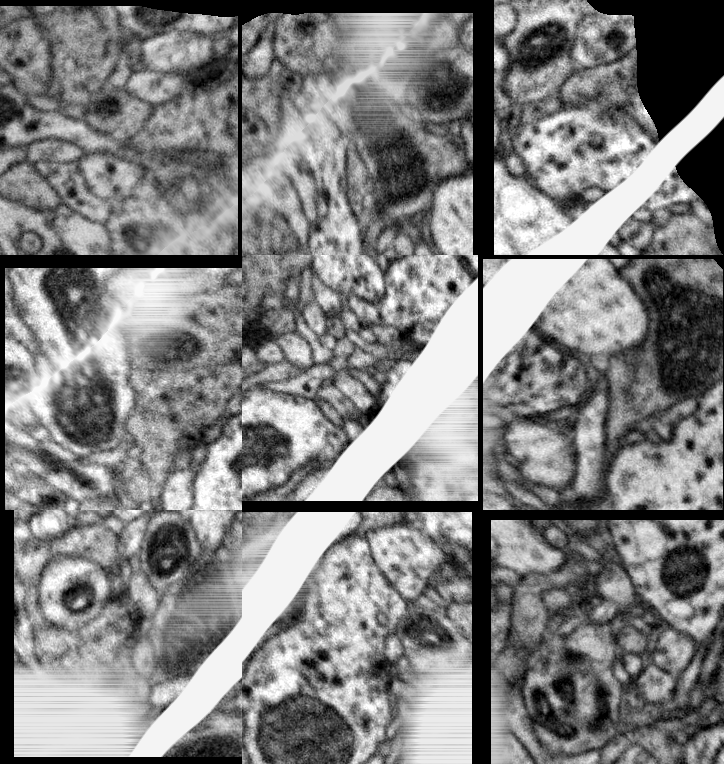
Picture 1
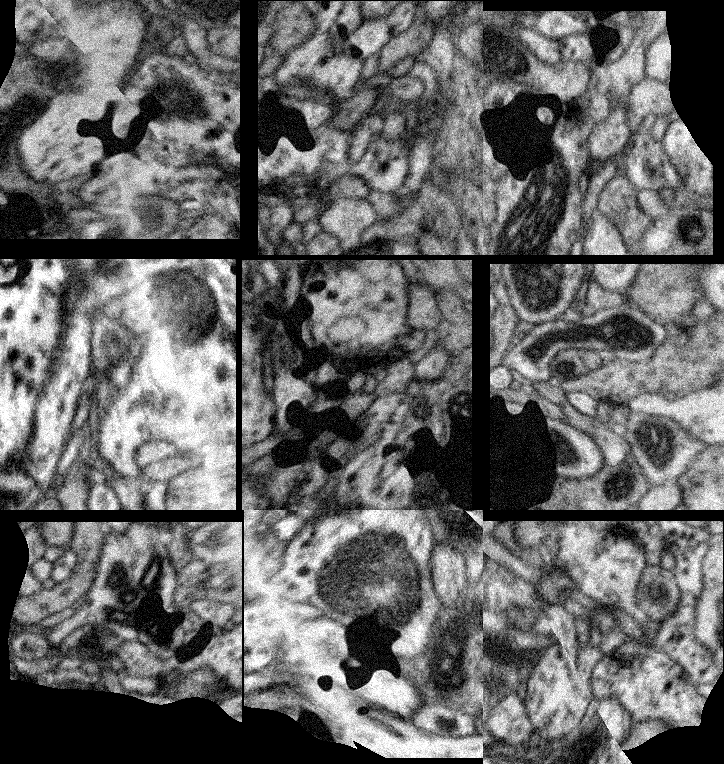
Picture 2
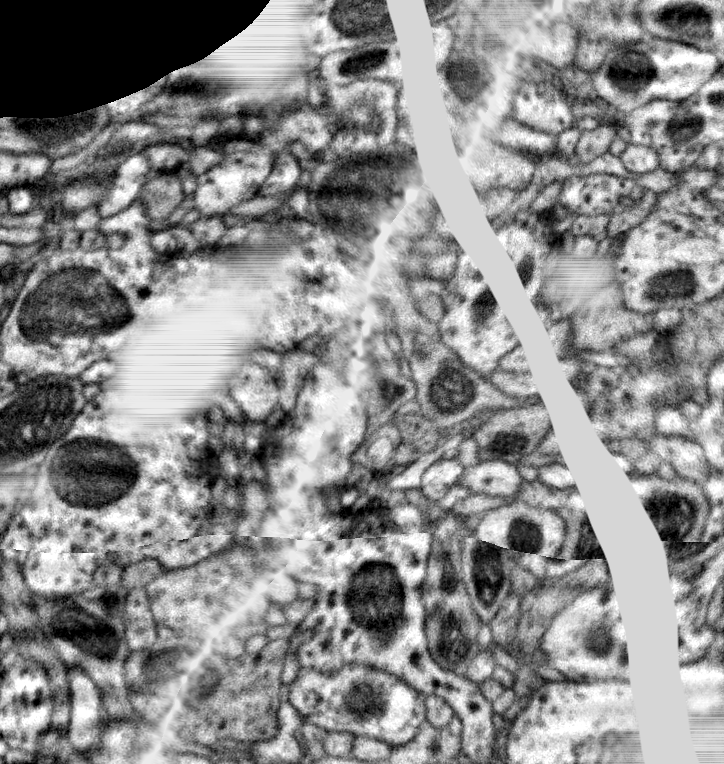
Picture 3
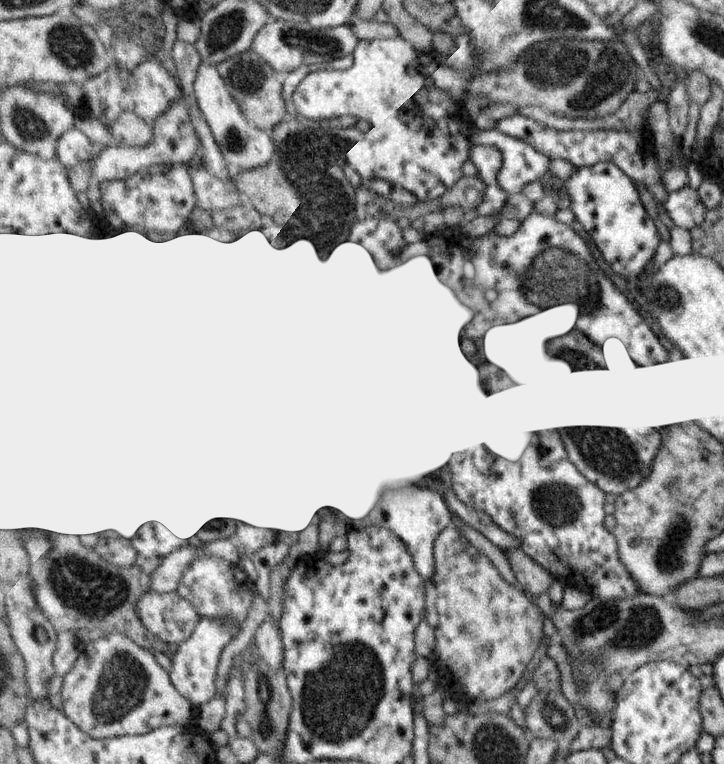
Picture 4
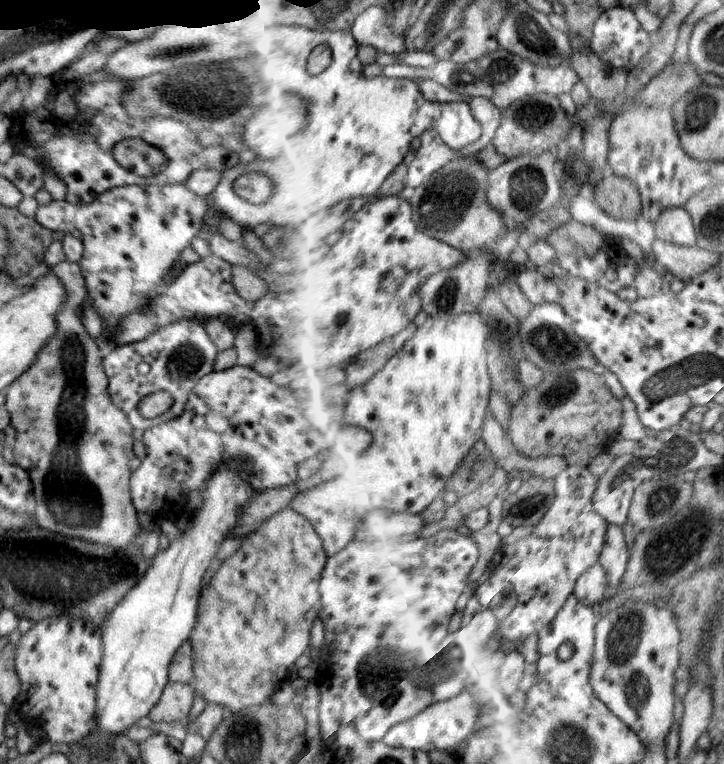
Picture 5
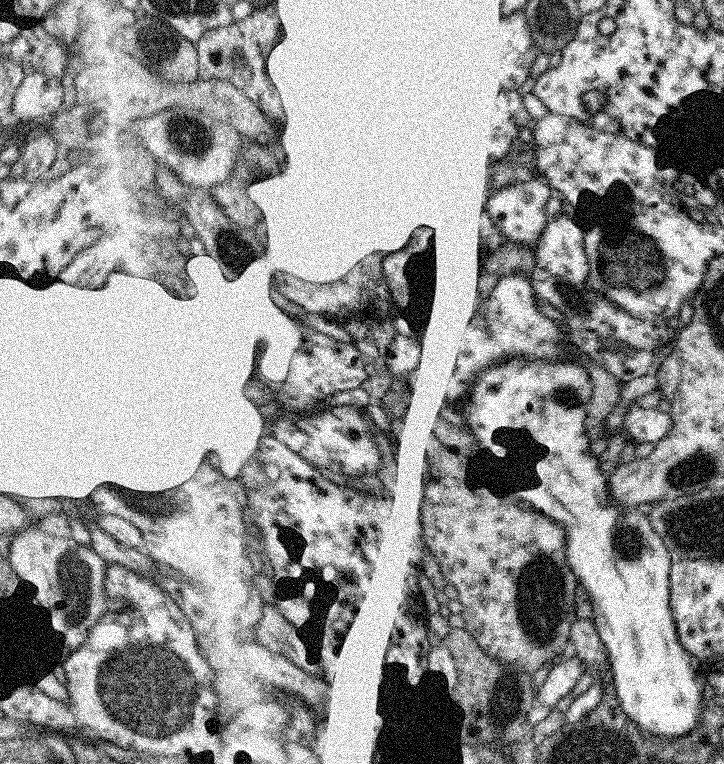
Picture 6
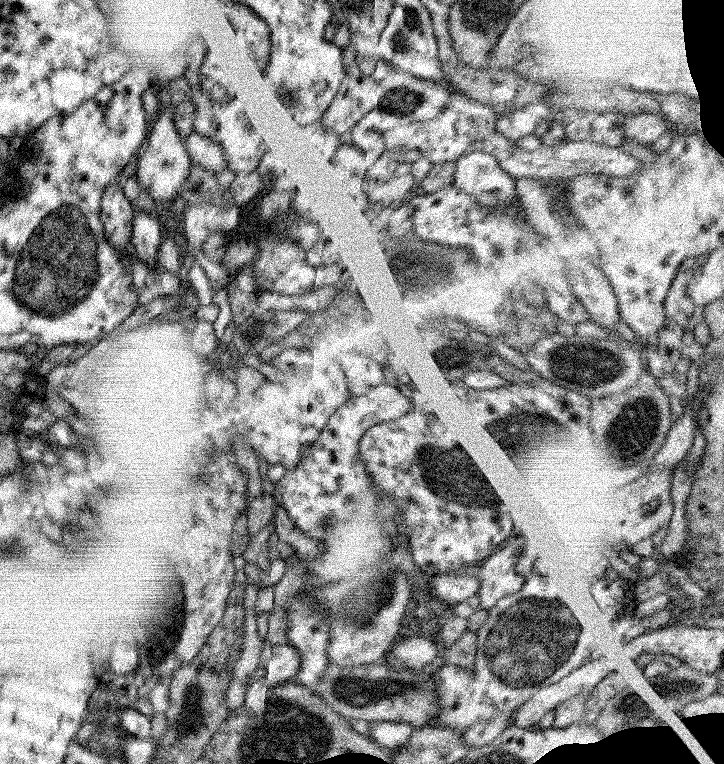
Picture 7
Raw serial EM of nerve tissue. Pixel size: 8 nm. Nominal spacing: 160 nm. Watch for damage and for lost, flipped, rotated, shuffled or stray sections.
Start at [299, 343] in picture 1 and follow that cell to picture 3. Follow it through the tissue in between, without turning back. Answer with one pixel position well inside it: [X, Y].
[253, 388]

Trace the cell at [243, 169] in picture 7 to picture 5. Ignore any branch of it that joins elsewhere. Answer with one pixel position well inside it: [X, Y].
[362, 134]

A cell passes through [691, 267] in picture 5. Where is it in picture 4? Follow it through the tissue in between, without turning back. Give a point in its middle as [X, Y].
[174, 141]

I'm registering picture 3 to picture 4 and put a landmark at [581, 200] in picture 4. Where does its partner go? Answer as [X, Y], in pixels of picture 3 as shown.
[47, 231]

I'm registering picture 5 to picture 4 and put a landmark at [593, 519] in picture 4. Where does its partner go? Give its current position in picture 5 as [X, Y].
[150, 464]

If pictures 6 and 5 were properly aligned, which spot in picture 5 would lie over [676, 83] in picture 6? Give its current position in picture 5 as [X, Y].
[52, 131]

